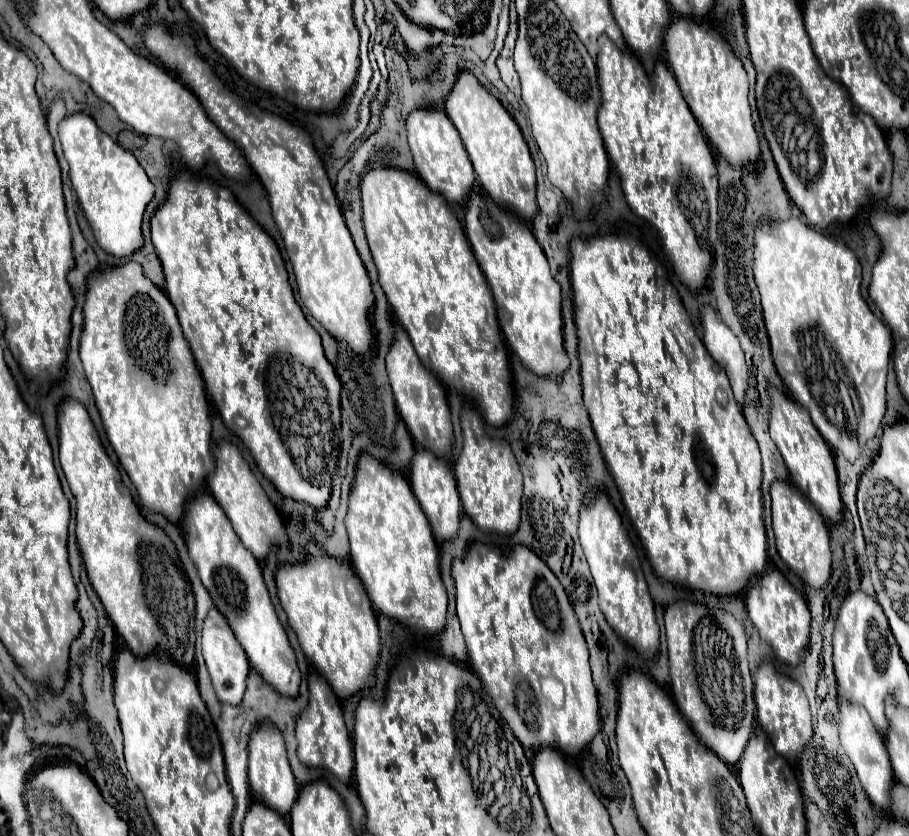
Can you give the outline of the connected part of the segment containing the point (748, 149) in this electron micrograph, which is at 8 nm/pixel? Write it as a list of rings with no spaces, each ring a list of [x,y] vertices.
[[[680,16],[668,26],[664,46],[684,100],[718,154],[732,166],[744,166],[758,160],[760,146],[748,104],[748,74],[730,44],[710,24],[700,24],[692,18]]]

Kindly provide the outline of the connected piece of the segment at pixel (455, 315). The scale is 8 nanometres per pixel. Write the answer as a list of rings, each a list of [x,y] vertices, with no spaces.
[[[386,166],[368,170],[362,176],[360,192],[362,222],[374,264],[380,274],[380,286],[386,292],[396,320],[408,332],[422,364],[432,370],[446,386],[476,394],[486,422],[490,426],[504,426],[512,418],[512,388],[506,348],[502,344],[492,292],[458,218],[448,208],[444,196],[438,196],[418,176],[400,168]]]

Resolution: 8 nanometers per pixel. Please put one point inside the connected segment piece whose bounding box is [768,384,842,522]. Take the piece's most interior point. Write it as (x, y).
(810, 462)

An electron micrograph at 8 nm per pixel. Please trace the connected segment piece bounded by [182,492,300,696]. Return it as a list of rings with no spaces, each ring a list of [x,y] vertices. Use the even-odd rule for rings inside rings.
[[[206,492],[188,502],[182,530],[190,558],[198,570],[204,588],[212,596],[218,612],[230,622],[250,664],[262,674],[268,684],[280,688],[284,696],[298,696],[300,670],[286,630],[278,622],[276,610],[270,602],[262,570],[252,552],[248,552],[244,544],[240,544],[240,538],[236,536],[228,516],[224,516],[224,510],[220,508],[220,504],[216,504],[212,494]]]

